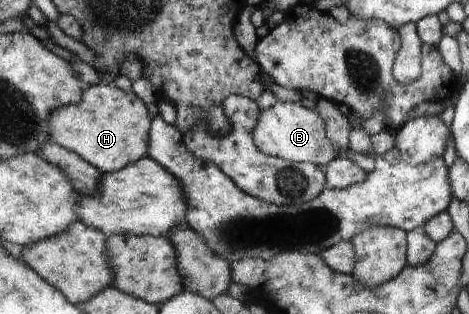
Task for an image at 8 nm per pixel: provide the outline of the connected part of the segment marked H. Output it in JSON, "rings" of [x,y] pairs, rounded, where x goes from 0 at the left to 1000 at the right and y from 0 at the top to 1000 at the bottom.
{"rings":[[[200,264],[175,290],[171,328],[136,334],[107,360],[104,446],[122,455],[188,513],[220,551],[269,535],[277,519],[316,494],[316,417],[320,417],[320,360],[307,322],[281,290],[260,290],[245,268]]]}

